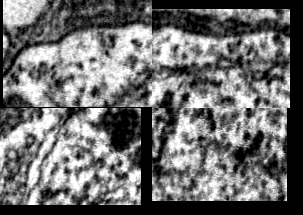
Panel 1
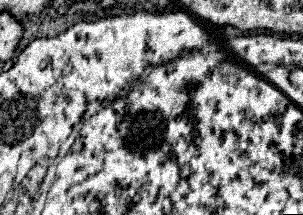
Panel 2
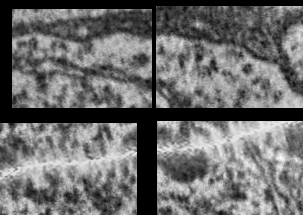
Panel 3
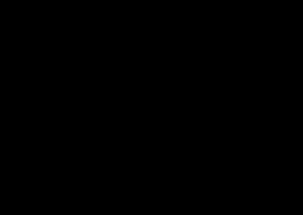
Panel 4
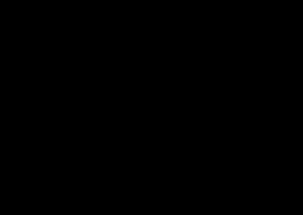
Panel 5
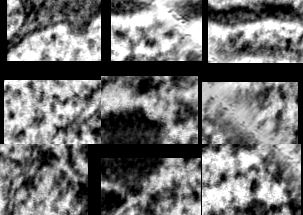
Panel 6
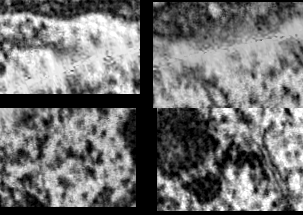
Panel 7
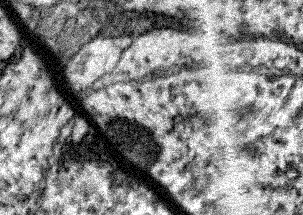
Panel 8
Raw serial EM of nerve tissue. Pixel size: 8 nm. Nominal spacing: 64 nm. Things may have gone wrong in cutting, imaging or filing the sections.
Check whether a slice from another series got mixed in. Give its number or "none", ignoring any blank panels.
none

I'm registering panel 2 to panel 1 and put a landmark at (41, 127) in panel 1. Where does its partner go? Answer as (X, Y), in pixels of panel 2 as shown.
(60, 131)

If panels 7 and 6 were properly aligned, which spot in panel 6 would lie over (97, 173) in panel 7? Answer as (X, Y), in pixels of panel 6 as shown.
(191, 193)

